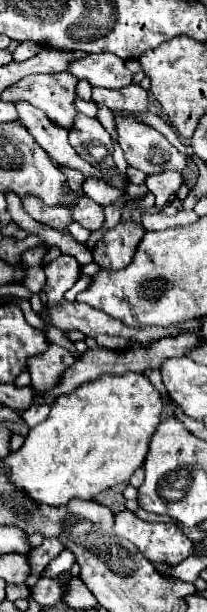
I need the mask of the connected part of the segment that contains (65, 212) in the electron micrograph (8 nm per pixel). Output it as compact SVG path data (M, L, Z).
M28 194L28 196L22 196L22 206L36 222L46 224L46 226L58 230L60 234L68 234L66 228L68 228L68 224L74 222L70 206L66 206L66 204L48 206L48 204L42 204L42 200L38 196Z

